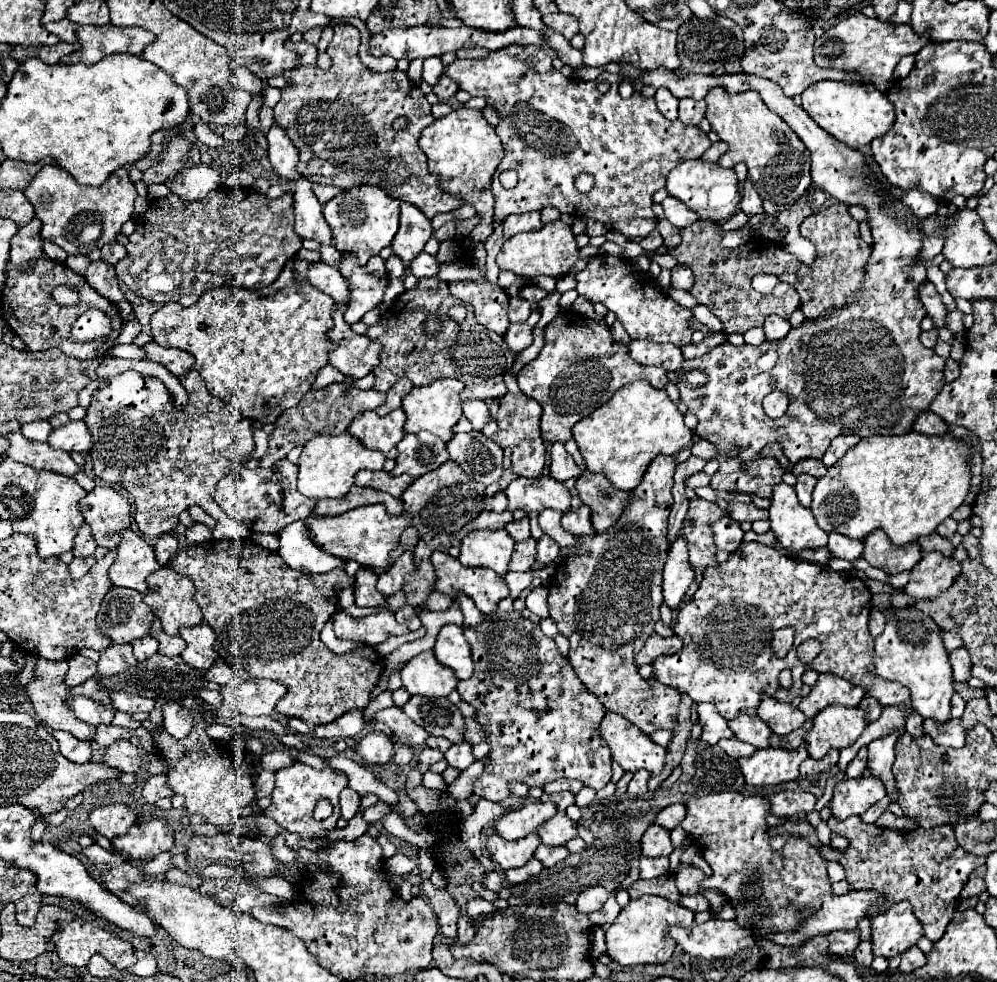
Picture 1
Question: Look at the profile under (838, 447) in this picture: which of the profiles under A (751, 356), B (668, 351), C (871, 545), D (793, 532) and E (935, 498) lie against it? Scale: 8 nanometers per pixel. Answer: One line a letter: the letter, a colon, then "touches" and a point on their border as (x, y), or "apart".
A: touches (837, 437)
B: apart
C: apart
D: apart
E: touches (844, 454)

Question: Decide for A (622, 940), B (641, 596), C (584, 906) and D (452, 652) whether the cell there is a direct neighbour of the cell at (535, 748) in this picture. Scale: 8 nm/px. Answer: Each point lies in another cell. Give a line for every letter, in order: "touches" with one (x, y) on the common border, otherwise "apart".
A: apart
B: touches (584, 684)
C: apart
D: touches (471, 654)

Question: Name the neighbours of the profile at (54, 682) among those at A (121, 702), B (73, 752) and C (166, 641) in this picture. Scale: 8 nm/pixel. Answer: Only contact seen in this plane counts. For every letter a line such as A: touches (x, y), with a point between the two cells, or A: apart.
A: apart
B: touches (71, 734)
C: apart

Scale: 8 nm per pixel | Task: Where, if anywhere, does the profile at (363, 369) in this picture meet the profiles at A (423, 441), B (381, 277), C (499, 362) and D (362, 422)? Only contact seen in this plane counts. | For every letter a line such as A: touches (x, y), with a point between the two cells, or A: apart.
A: apart
B: touches (345, 320)
C: touches (381, 349)
D: apart

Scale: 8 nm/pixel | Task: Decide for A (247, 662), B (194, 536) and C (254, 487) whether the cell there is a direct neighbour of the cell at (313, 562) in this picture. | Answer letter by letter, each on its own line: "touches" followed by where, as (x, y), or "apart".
A: touches (304, 572)
B: apart
C: touches (289, 523)

